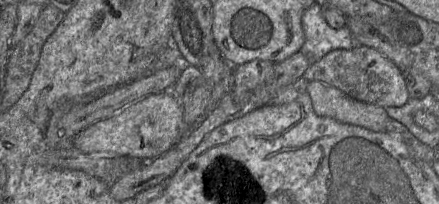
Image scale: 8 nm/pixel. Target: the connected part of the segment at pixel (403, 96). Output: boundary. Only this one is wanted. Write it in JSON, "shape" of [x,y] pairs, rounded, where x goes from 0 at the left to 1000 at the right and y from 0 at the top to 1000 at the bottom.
{"shape":[[[813,221],[800,240],[768,240],[720,304],[708,304],[690,377],[761,422],[793,471],[872,529],[913,525],[934,485],[920,353],[852,235]]]}

